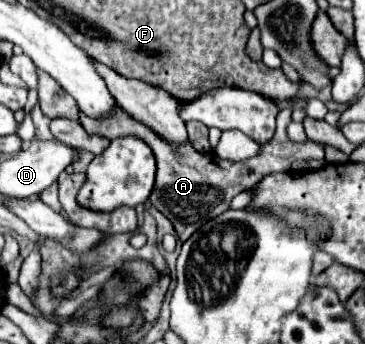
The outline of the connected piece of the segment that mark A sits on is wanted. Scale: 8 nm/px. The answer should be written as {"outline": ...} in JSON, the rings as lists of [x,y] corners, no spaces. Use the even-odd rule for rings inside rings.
{"outline":[[[114,106],[104,120],[102,118],[90,118],[84,112],[80,112],[80,122],[88,132],[102,134],[108,140],[124,136],[124,134],[132,134],[132,136],[142,138],[152,148],[152,152],[156,156],[158,172],[156,172],[156,184],[154,184],[148,200],[152,202],[154,208],[158,208],[172,222],[178,238],[184,242],[204,222],[226,212],[236,194],[254,188],[264,176],[274,174],[274,172],[288,172],[292,162],[296,162],[296,160],[310,160],[310,158],[322,160],[324,158],[324,144],[312,142],[312,140],[292,142],[288,138],[286,126],[290,122],[290,116],[292,116],[292,108],[278,112],[278,126],[276,126],[276,134],[274,134],[272,142],[264,144],[264,154],[260,154],[260,158],[248,158],[248,162],[228,162],[228,160],[222,160],[222,158],[214,160],[212,152],[200,154],[192,148],[190,142],[184,142],[180,146],[170,144],[168,140],[158,136],[154,130],[150,130],[142,122],[136,122],[122,106]]]}

